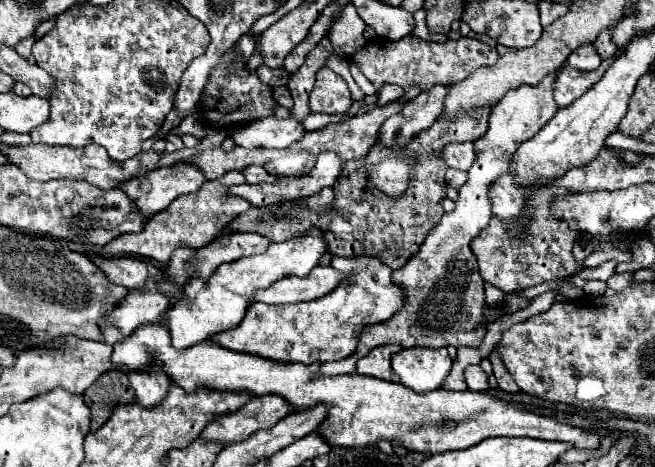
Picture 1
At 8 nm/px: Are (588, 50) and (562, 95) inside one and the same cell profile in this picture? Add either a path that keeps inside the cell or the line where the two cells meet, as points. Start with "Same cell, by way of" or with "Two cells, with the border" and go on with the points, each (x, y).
Two cells, with the border (566, 64), (581, 72), (589, 73), (599, 69), (603, 60)

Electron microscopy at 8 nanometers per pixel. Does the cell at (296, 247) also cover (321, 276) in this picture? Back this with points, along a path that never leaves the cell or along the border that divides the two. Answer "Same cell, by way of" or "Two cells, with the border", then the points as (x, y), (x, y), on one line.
Two cells, with the border (253, 302), (252, 297), (257, 290), (269, 287), (272, 283), (289, 276), (297, 276), (297, 278), (306, 277), (313, 268), (319, 265)

